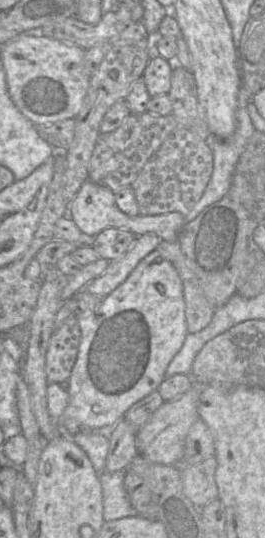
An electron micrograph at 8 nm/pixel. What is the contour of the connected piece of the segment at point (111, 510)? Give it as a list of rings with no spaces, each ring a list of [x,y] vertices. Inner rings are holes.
[[[124,470],[116,472],[104,471],[100,476],[103,496],[104,522],[121,519],[124,517],[139,516],[132,507],[124,488]]]

